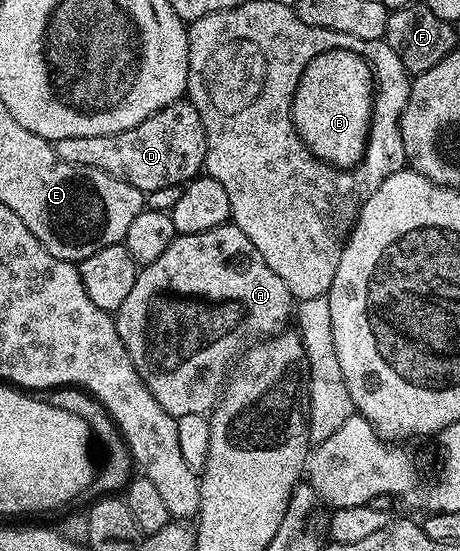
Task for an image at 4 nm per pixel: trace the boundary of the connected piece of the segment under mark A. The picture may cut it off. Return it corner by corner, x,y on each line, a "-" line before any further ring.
227,221
204,233
175,234
168,249
139,270
136,285
132,285
124,305
120,305
114,324
152,397
179,419
188,413
209,416
226,385
230,362
232,367
255,341
279,334
287,326
289,315
291,318
292,296
288,285
268,269
268,261
256,253
256,245
244,237
237,225

